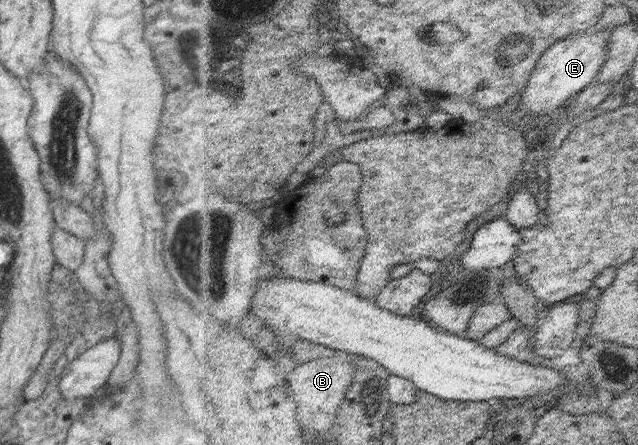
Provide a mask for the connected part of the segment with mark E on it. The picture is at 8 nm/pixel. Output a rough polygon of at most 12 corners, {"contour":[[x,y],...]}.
{"contour":[[614,29],[551,46],[523,90],[543,115],[592,86]]}

